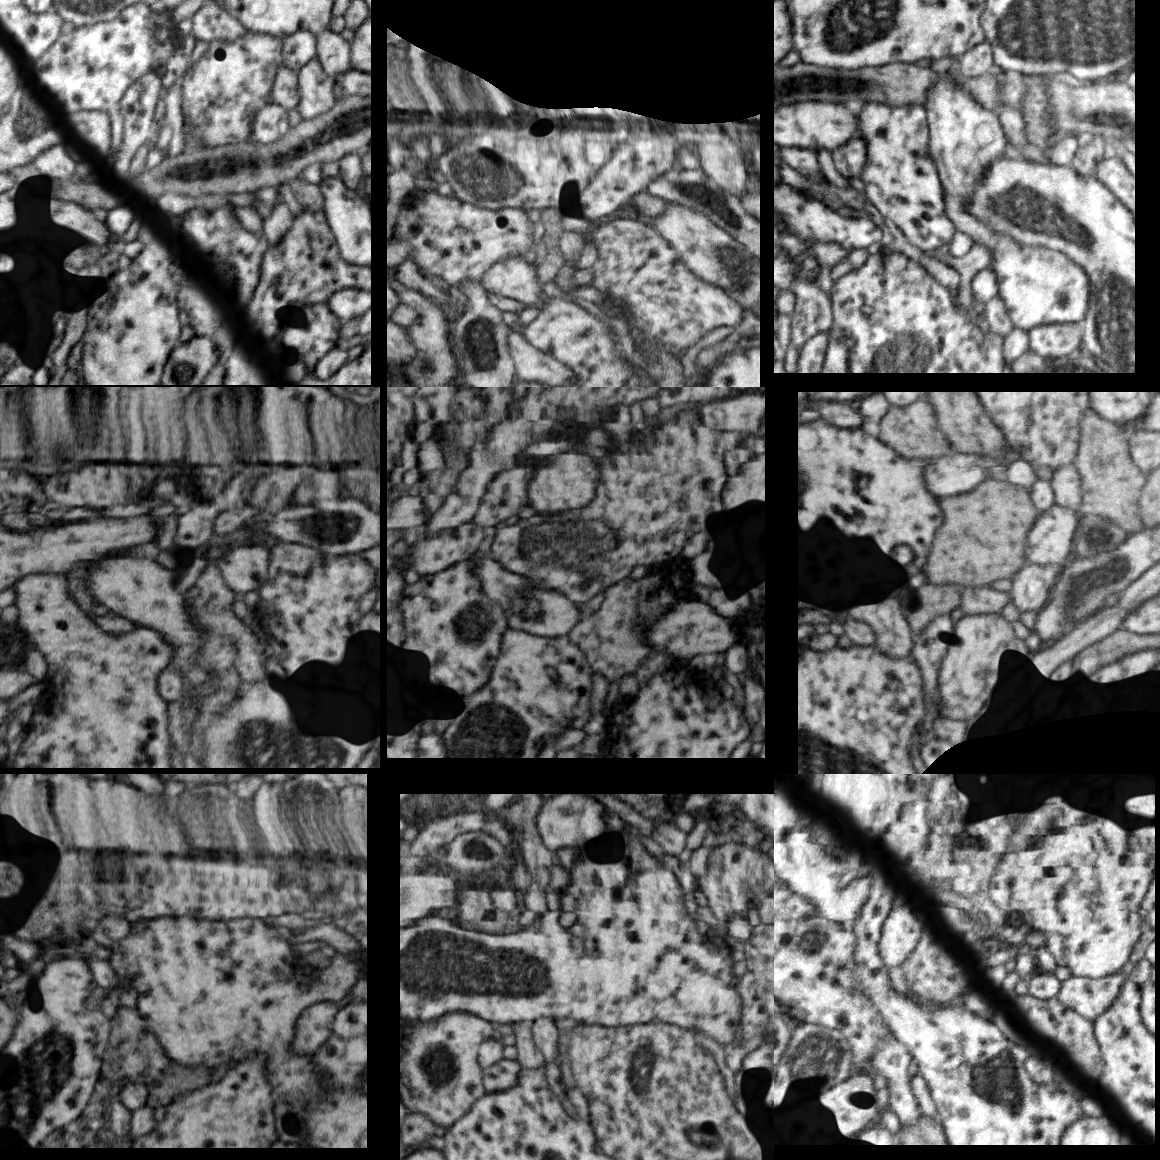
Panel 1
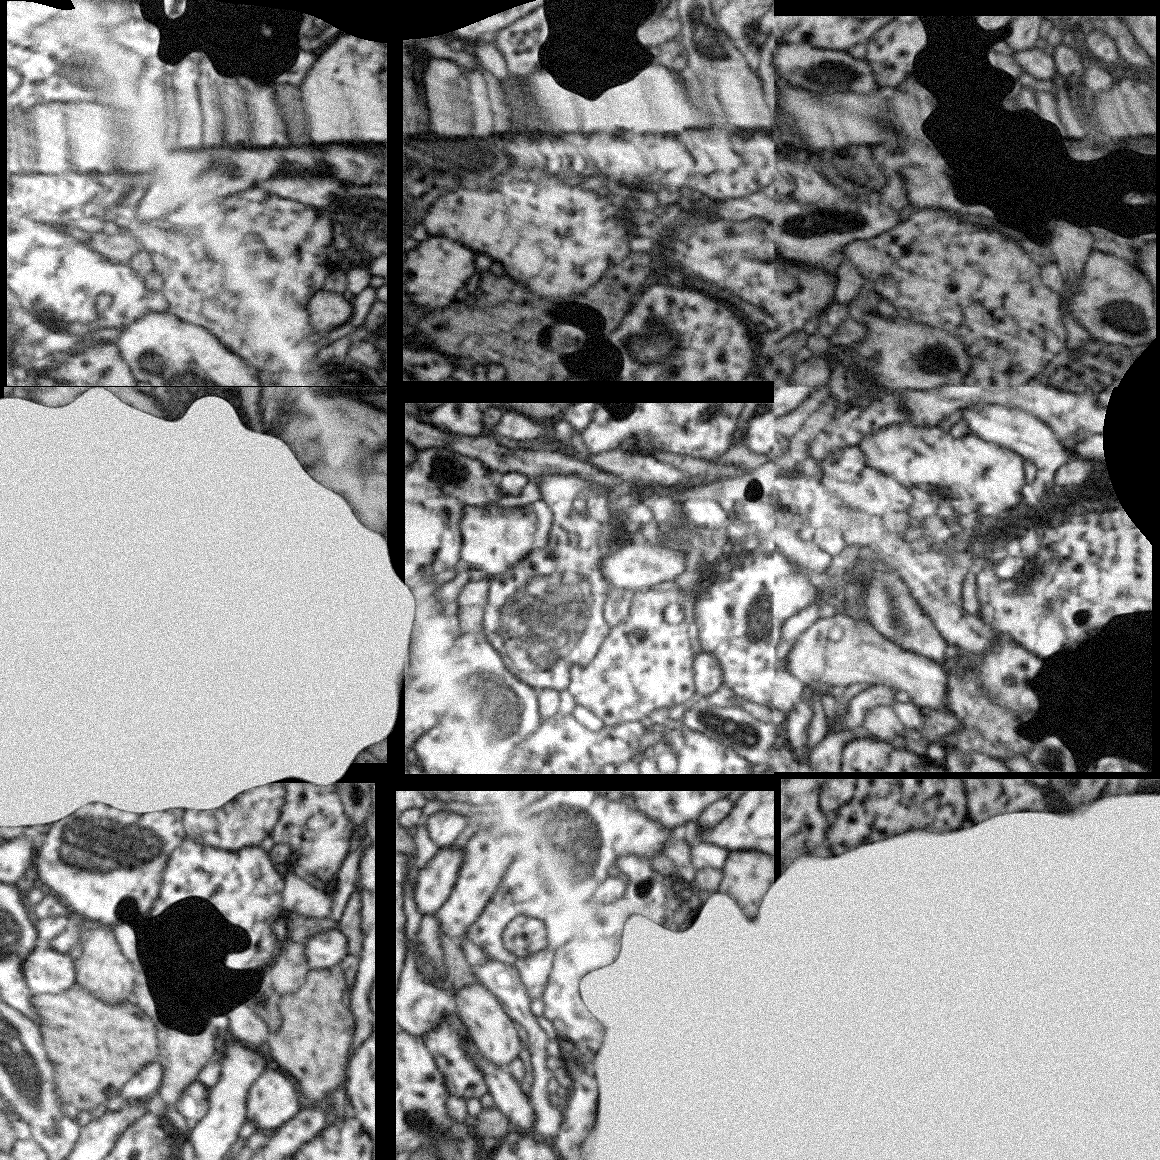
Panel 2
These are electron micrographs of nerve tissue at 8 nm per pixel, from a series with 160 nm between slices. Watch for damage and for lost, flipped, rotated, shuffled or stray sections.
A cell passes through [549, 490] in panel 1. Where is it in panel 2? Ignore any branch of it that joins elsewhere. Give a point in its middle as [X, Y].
[494, 539]

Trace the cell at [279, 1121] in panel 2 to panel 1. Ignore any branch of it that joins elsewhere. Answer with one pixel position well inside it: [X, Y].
[1157, 614]

